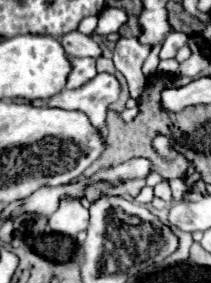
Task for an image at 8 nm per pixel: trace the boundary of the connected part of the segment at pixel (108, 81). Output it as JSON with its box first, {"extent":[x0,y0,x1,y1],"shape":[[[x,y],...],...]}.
{"extent":[48,74,120,138],"shape":[[[96,74],[90,82],[76,90],[62,90],[56,96],[48,100],[48,106],[68,108],[68,110],[80,110],[84,112],[92,126],[100,132],[102,138],[106,138],[106,112],[112,102],[116,102],[120,96],[120,82],[112,74]]]}

